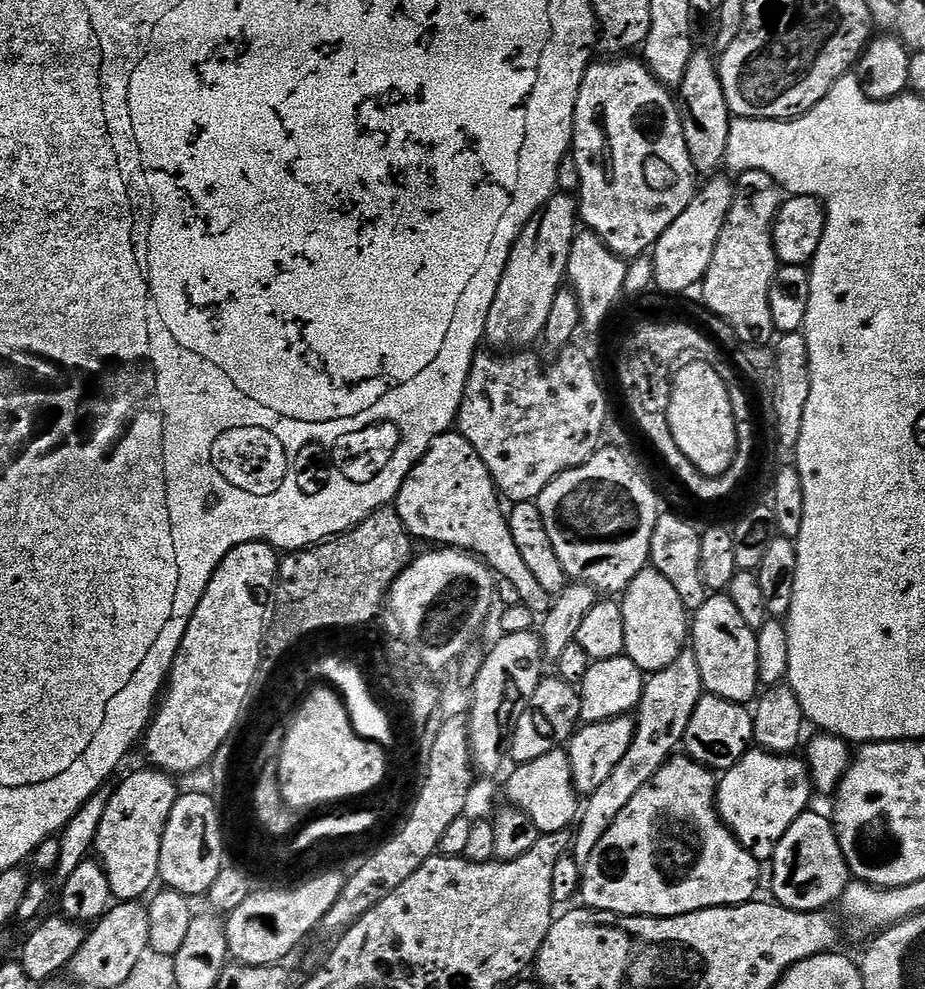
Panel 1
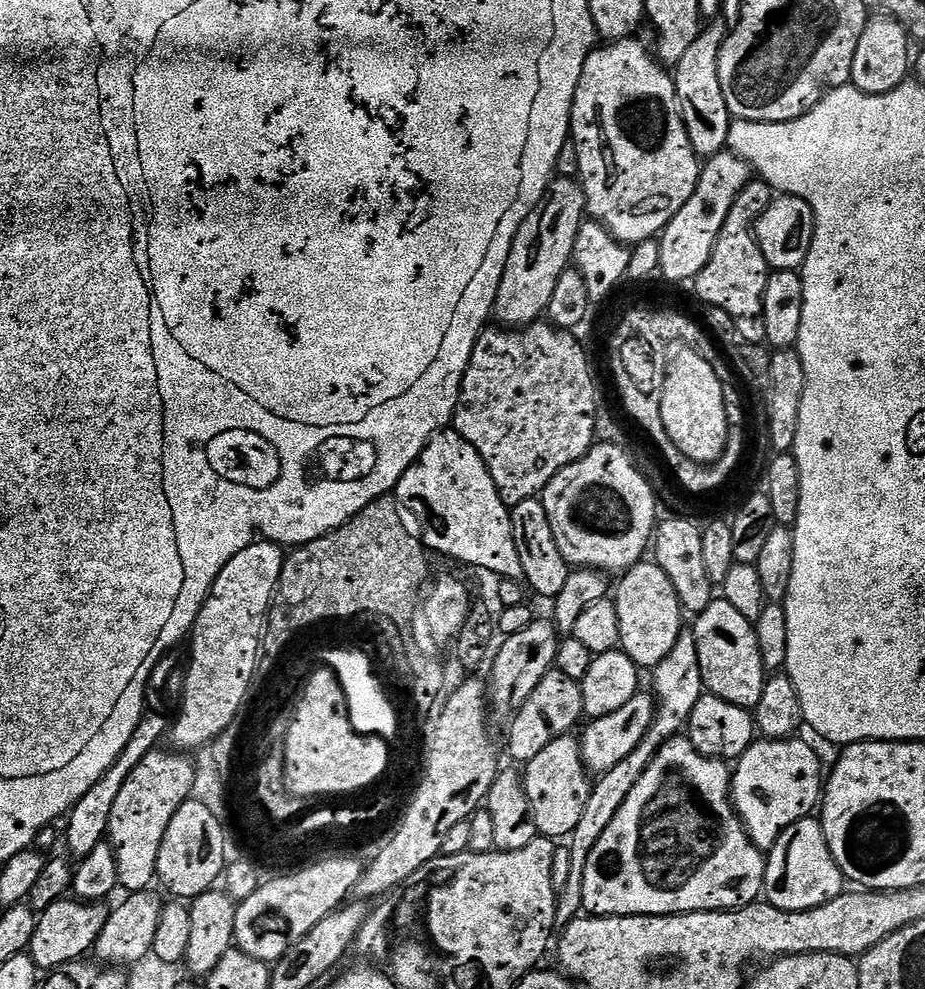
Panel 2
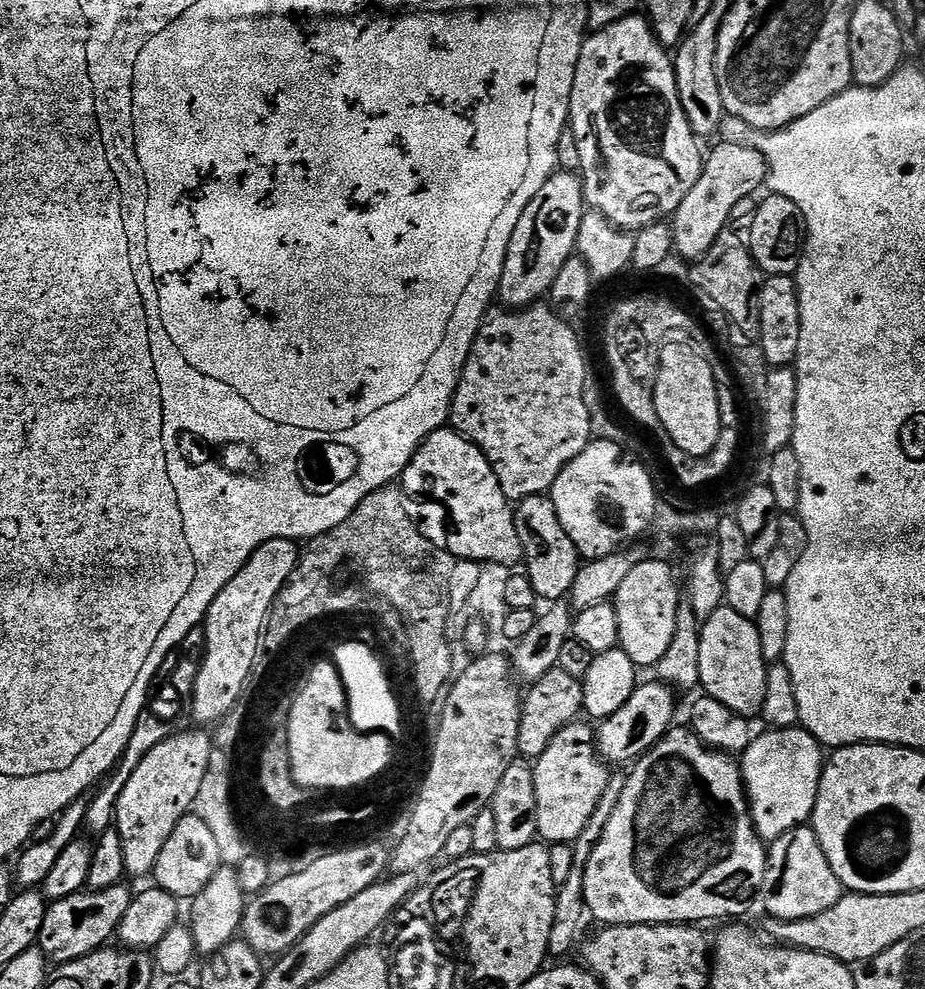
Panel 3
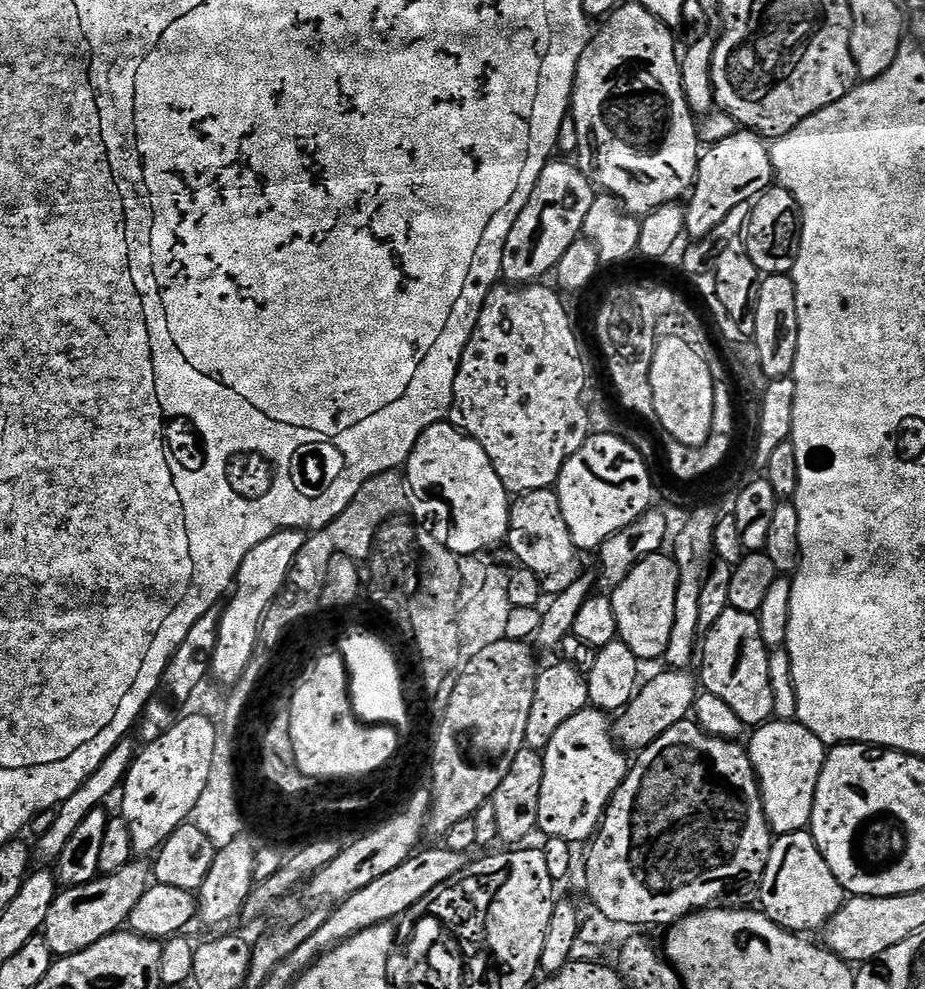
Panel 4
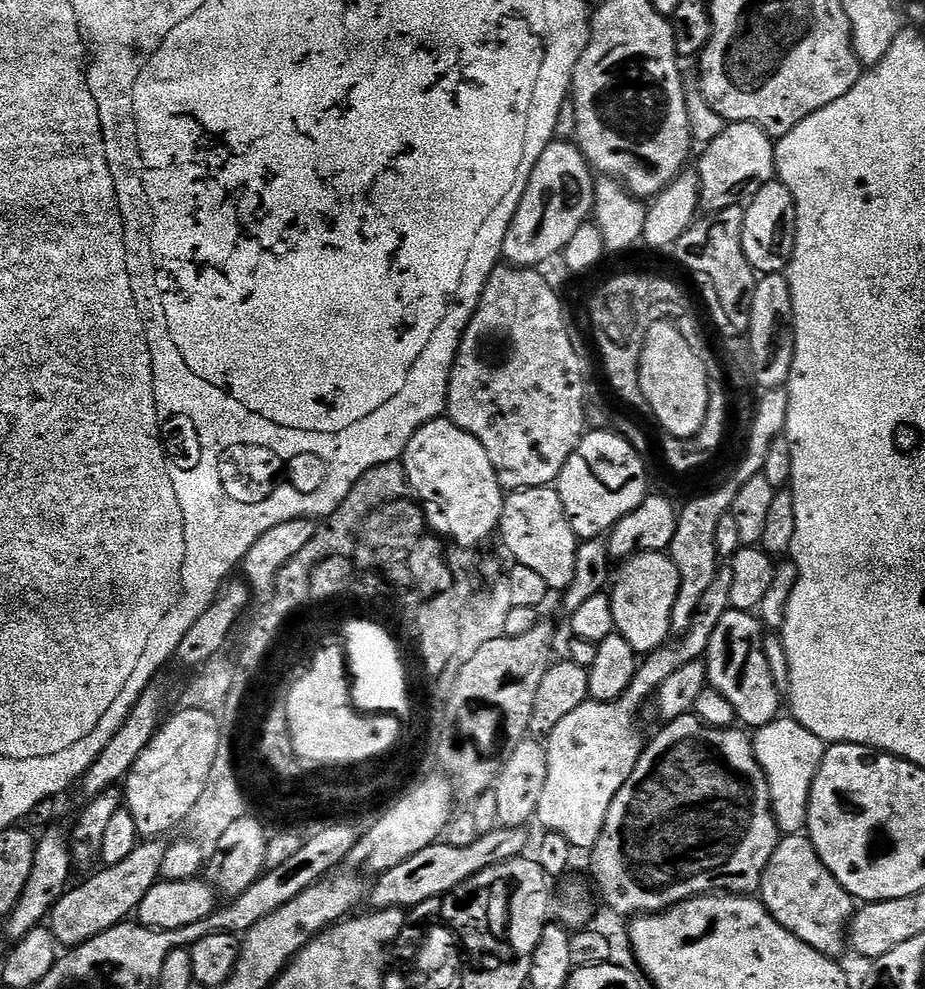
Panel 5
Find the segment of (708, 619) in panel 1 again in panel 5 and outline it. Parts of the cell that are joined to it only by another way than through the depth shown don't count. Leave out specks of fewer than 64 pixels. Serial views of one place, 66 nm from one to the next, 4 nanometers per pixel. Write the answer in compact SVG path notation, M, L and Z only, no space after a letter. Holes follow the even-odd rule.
M729 610L722 614L718 626L714 626L706 653L708 684L734 706L737 721L741 725L749 724L744 726L752 730L766 726L781 715L782 690L774 682L774 674L770 674L770 662L764 653L765 639L762 625L753 613Z

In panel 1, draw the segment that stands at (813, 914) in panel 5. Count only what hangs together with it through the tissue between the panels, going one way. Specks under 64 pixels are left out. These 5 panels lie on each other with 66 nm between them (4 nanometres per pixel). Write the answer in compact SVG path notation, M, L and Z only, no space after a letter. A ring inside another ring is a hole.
M809 810L786 830L770 861L775 903L799 912L819 912L843 897L850 883L848 863L836 837L836 826L820 812Z

